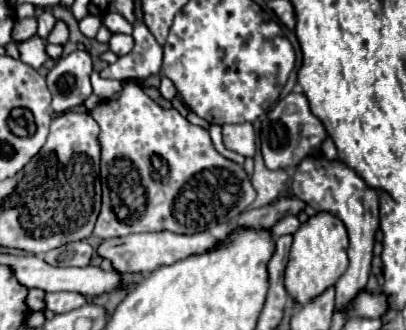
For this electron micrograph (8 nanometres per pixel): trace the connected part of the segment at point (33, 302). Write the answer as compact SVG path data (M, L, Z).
M34 288L34 290L30 290L28 296L26 296L26 306L28 306L30 310L42 310L42 308L44 308L42 298L44 298L44 292Z

